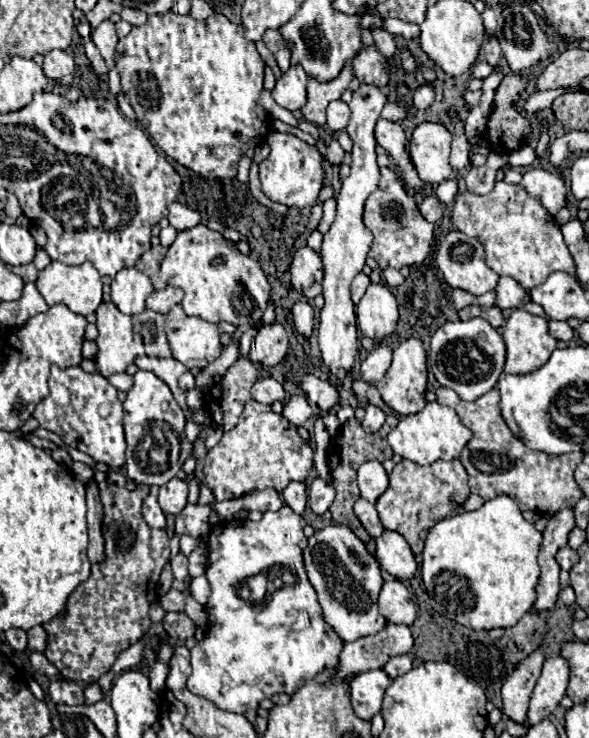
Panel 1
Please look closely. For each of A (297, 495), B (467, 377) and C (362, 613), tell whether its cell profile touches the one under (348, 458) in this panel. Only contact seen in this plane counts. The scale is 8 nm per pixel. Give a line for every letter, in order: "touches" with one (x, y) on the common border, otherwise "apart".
A: apart
B: apart
C: touches (351, 530)

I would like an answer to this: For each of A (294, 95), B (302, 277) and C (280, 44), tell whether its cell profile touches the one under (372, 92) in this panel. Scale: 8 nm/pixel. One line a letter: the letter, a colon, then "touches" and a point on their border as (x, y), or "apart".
A: apart
B: touches (322, 267)
C: apart

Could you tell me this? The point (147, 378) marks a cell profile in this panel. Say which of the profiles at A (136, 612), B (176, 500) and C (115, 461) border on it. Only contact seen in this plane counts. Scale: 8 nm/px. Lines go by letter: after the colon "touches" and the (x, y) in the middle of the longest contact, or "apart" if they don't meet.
A: touches (146, 484)
B: touches (167, 481)
C: touches (124, 435)

